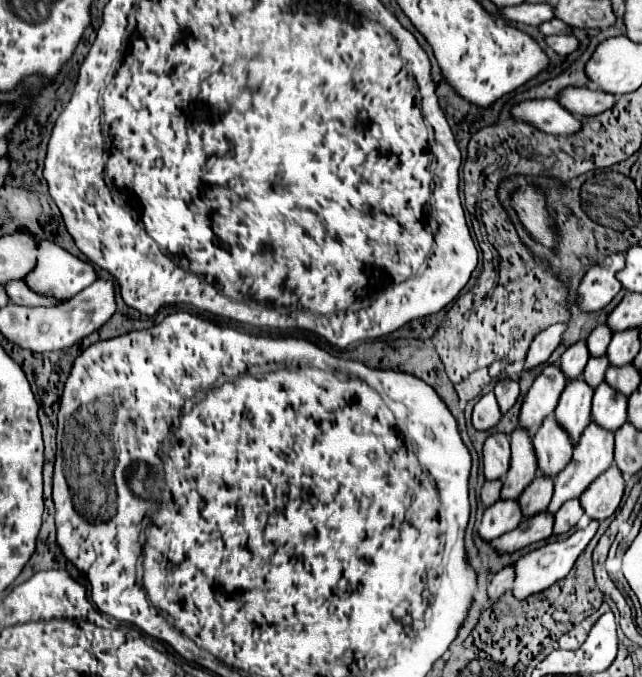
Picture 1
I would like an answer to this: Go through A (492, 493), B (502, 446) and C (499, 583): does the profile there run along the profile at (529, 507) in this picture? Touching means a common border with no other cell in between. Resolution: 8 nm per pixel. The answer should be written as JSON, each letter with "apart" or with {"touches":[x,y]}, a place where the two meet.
{"A":"apart","B":"apart","C":"apart"}

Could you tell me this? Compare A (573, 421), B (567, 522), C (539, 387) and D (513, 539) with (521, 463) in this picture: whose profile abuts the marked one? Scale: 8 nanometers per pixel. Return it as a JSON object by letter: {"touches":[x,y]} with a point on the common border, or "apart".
{"A":"apart","B":"apart","C":{"touches":[525,430]},"D":"apart"}

